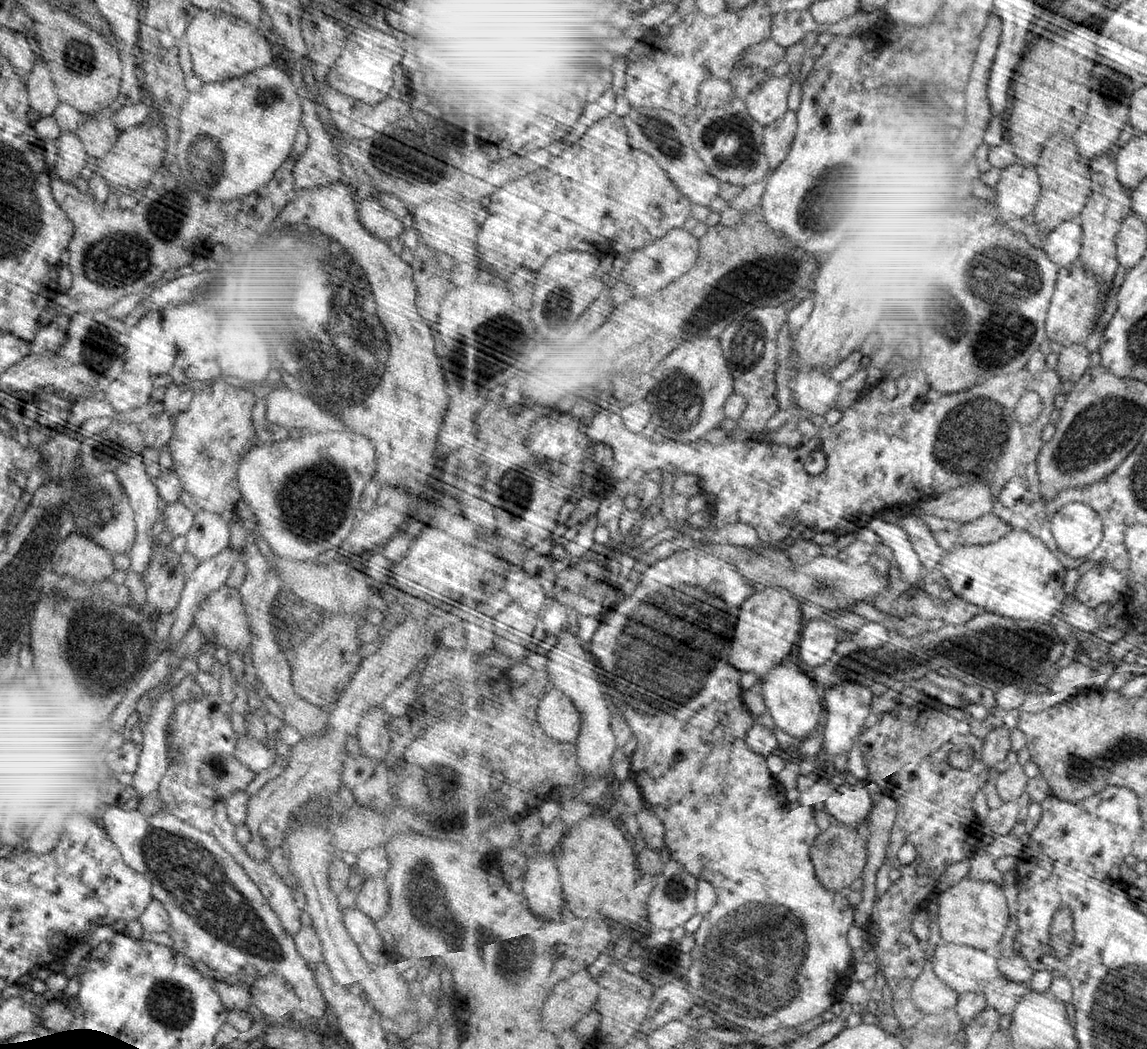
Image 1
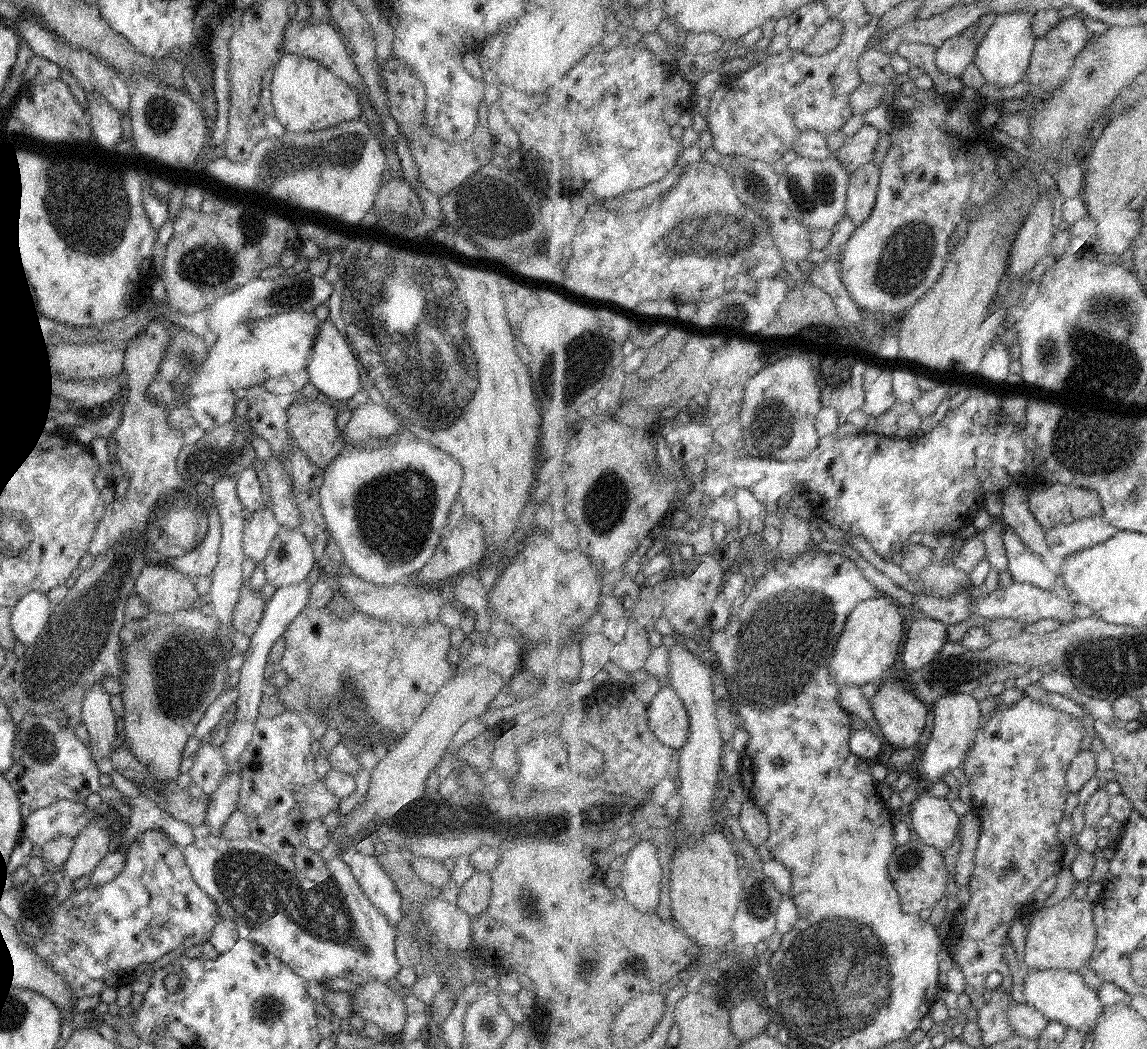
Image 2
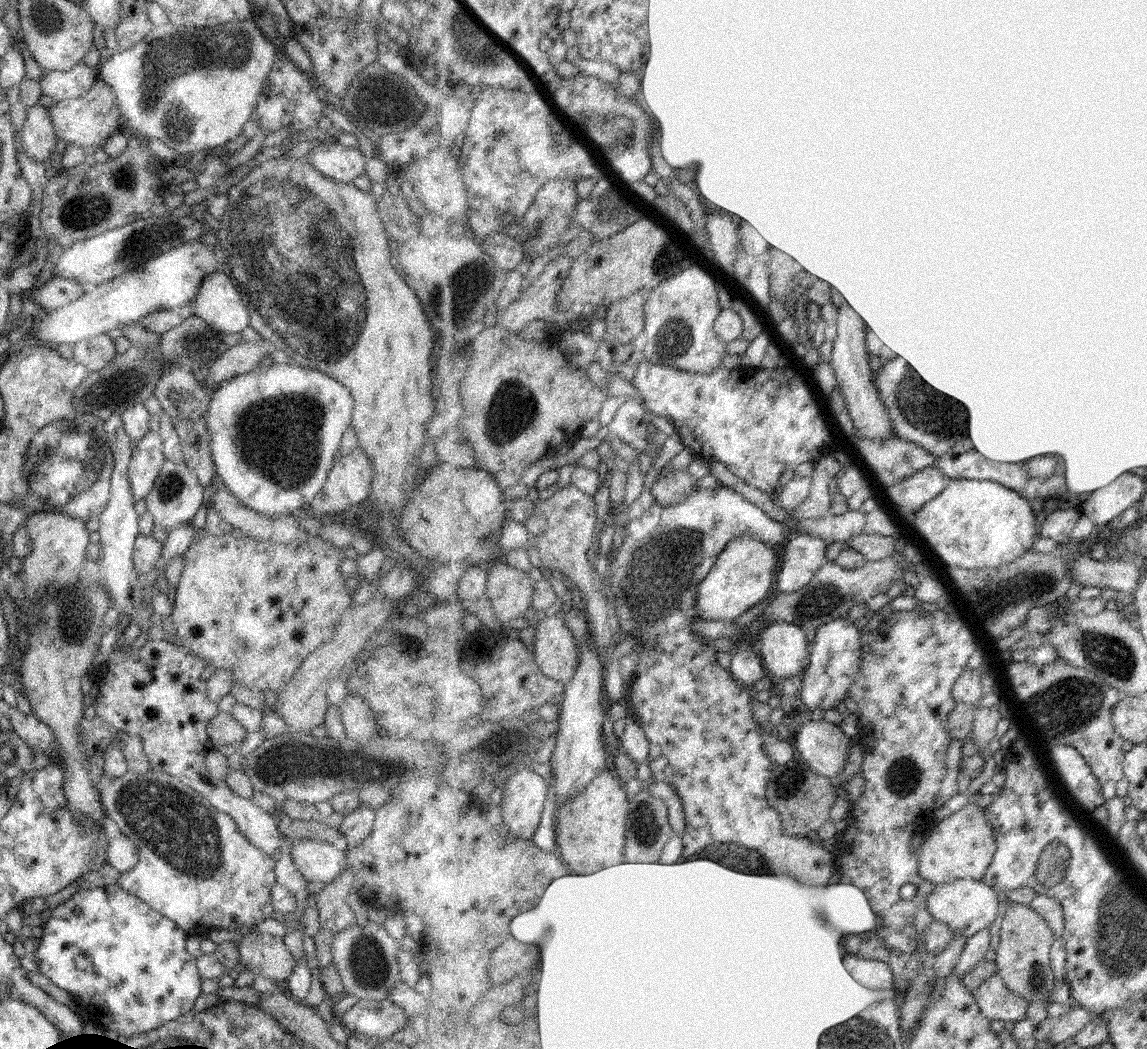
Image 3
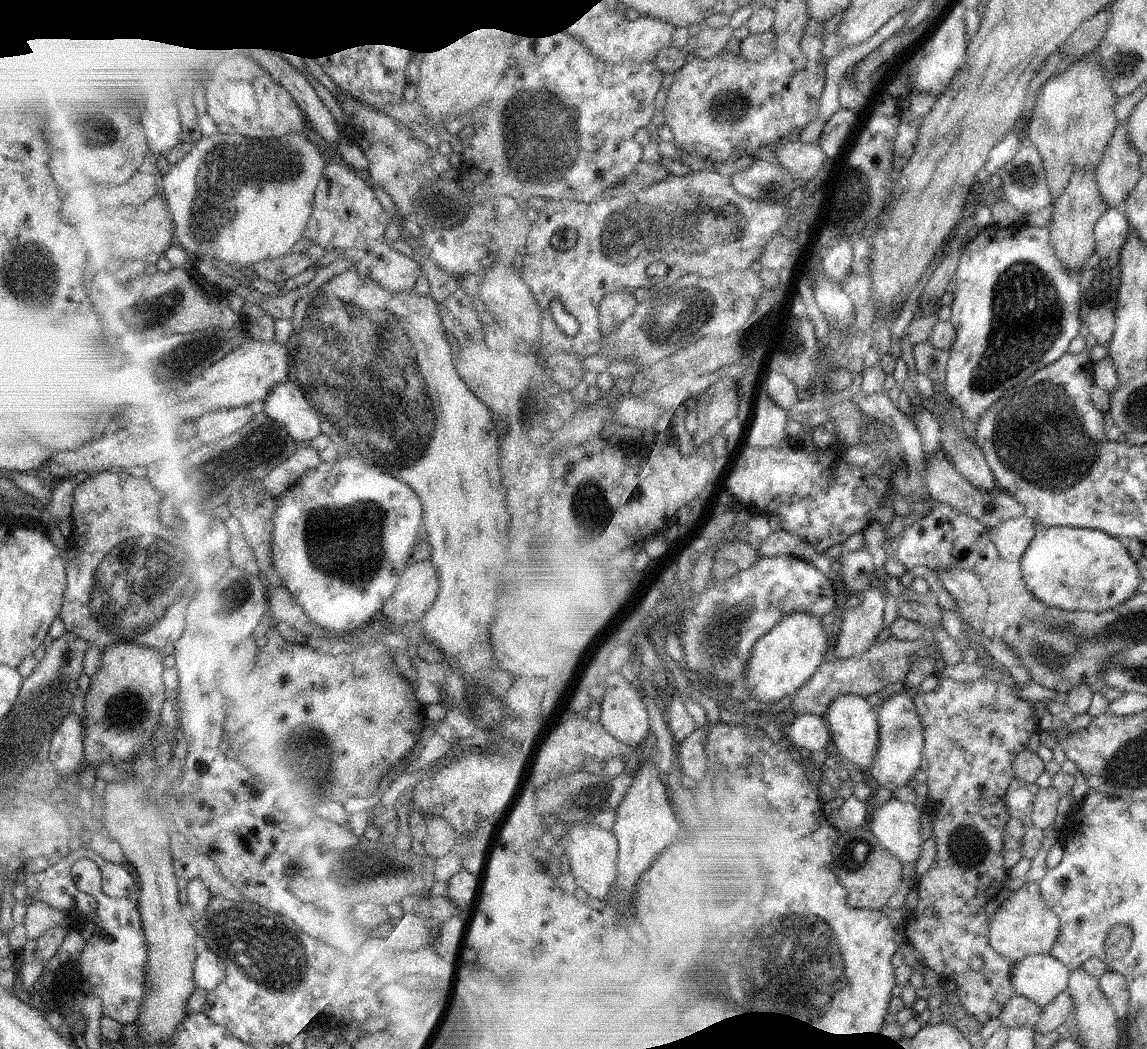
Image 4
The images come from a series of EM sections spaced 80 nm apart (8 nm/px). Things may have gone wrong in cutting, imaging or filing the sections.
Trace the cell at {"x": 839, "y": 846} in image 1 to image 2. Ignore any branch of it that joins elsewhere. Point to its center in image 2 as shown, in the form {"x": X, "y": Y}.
{"x": 918, "y": 870}

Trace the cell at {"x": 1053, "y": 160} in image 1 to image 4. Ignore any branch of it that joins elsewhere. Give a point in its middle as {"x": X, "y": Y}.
{"x": 1073, "y": 227}

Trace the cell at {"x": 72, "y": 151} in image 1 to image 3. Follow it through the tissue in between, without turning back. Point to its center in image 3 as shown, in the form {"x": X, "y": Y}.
{"x": 38, "y": 134}

